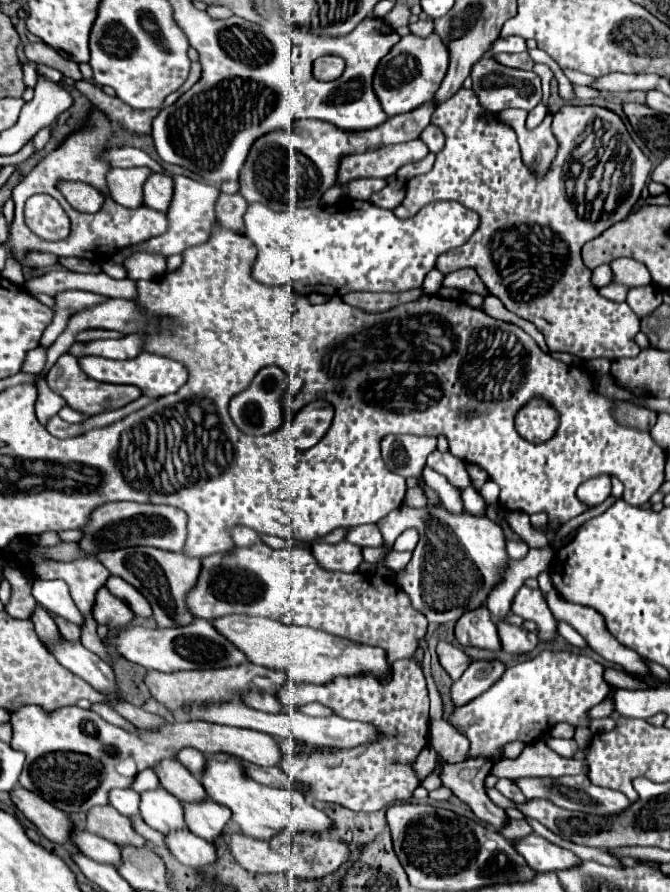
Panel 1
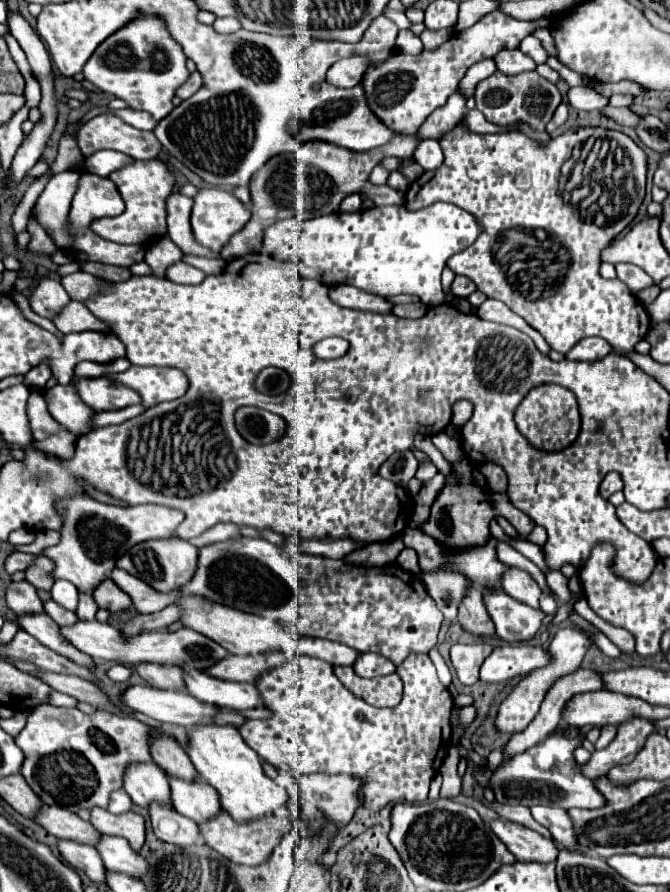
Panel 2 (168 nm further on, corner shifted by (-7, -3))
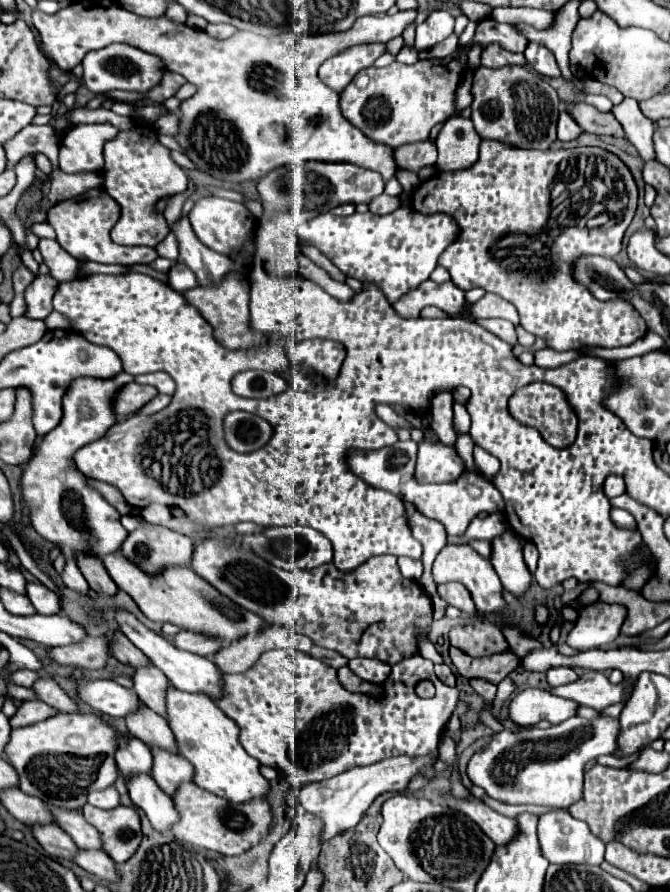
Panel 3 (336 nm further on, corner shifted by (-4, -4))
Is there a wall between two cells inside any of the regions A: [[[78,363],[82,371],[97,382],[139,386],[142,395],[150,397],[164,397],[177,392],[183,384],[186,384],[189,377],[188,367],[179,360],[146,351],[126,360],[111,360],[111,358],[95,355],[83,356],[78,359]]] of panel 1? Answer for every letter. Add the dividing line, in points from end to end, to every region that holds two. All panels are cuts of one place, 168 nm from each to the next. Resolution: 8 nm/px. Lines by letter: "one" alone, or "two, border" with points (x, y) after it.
A: one

